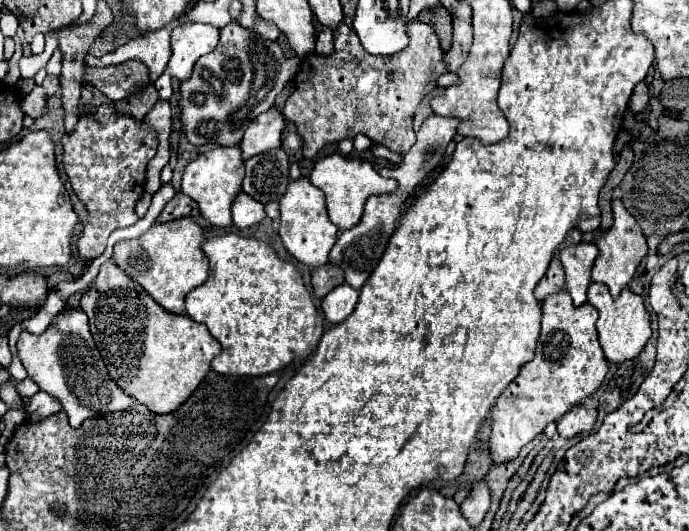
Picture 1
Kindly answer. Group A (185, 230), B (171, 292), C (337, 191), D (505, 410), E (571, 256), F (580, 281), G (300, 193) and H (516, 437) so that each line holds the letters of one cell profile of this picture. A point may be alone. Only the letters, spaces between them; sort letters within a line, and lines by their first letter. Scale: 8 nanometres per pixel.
A B
C
D H
E F
G

